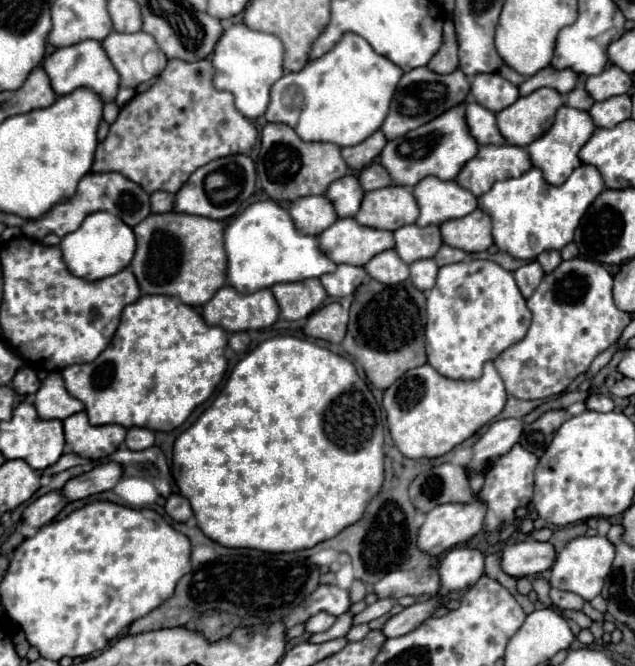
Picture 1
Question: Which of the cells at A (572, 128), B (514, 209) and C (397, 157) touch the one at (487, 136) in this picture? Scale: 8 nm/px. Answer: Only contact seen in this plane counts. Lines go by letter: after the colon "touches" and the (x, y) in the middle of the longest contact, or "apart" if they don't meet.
A: apart
B: apart
C: touches (468, 127)

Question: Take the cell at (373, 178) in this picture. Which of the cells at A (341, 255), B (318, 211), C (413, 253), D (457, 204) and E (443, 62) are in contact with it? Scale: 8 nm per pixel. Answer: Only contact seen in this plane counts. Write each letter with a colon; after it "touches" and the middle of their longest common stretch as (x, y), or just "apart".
A: apart
B: apart
C: apart
D: apart
E: apart

